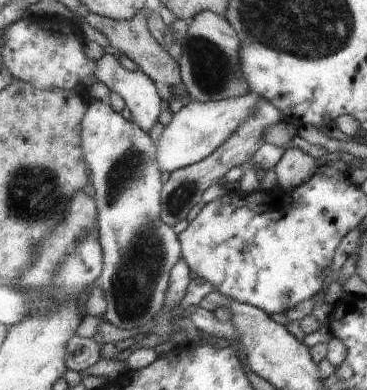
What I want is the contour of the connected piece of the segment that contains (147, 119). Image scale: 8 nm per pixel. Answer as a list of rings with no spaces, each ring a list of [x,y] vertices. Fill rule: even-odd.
[[[103,54],[97,61],[97,81],[107,83],[115,90],[130,109],[132,121],[147,132],[160,115],[162,98],[155,84],[141,70],[126,70],[113,54]]]

